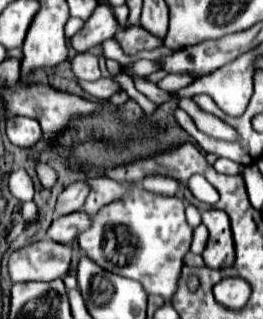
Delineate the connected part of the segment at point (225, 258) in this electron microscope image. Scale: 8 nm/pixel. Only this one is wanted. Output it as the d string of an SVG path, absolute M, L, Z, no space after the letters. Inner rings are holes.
M220 209L202 211L202 223L208 227L208 245L202 253L204 263L214 269L230 267L234 261L234 241L228 215Z

